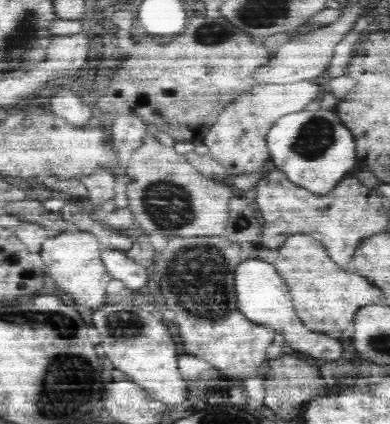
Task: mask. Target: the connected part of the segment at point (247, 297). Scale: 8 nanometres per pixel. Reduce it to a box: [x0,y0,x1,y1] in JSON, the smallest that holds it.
[233,258,342,360]

